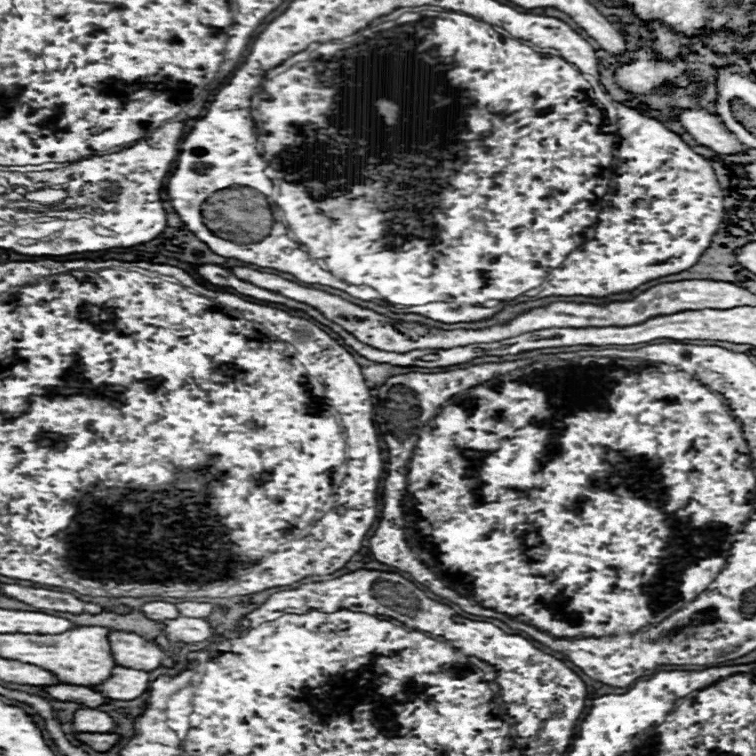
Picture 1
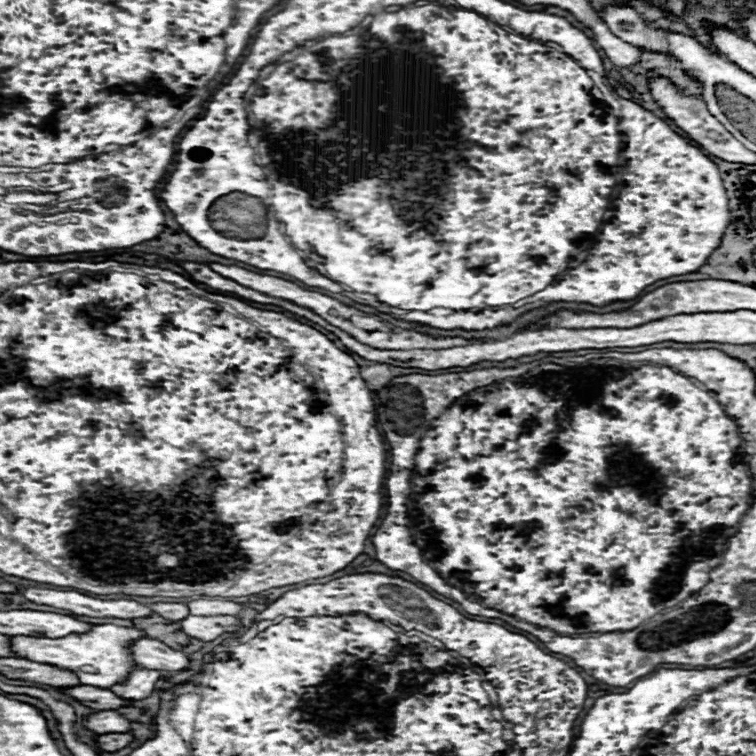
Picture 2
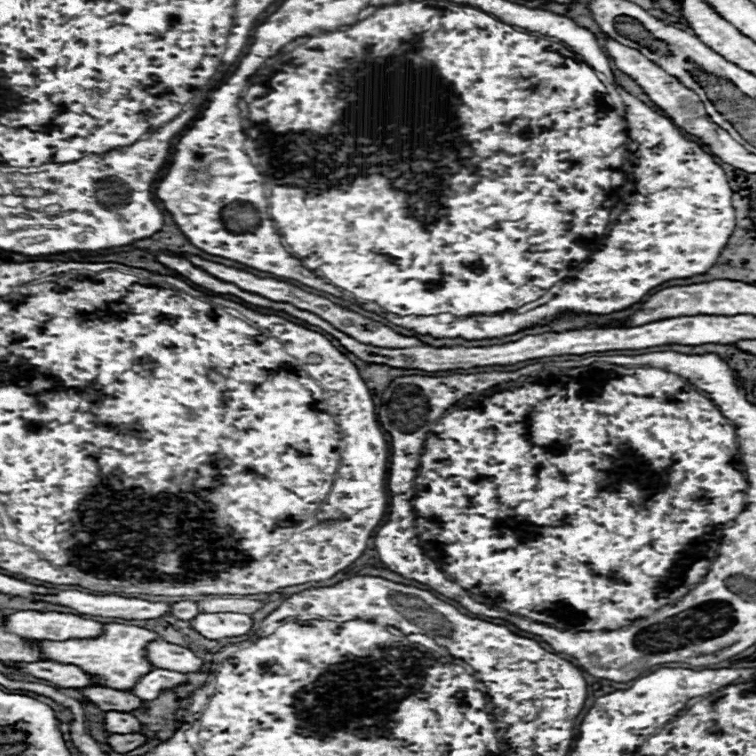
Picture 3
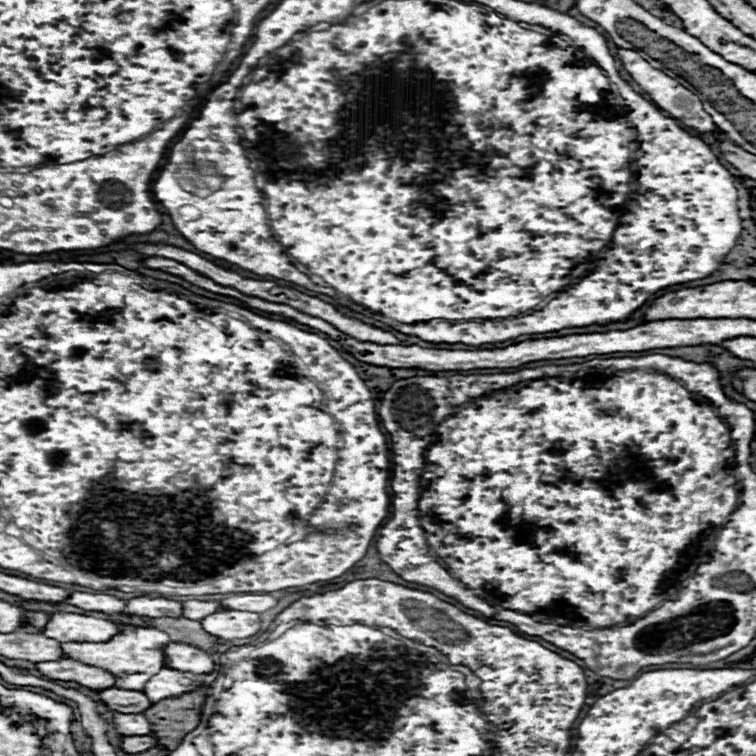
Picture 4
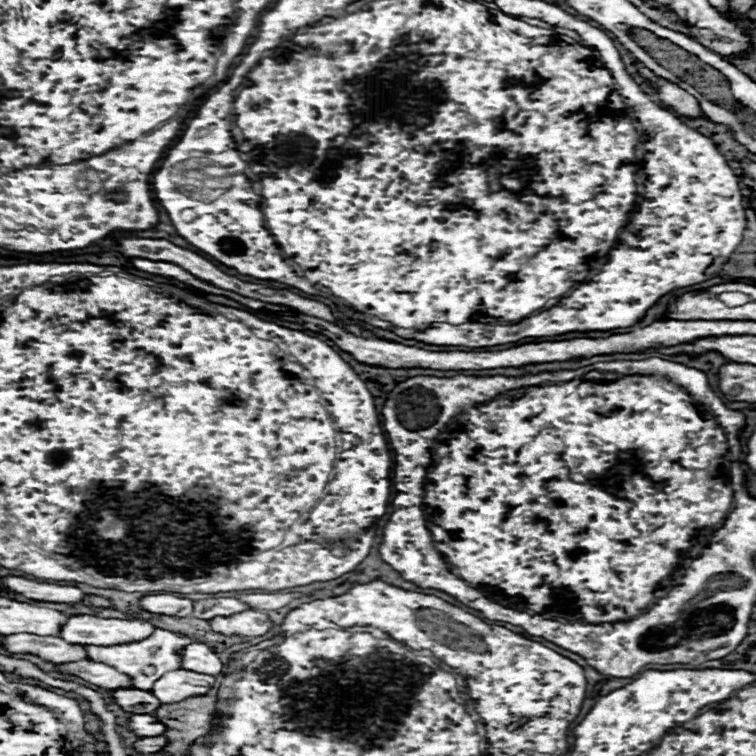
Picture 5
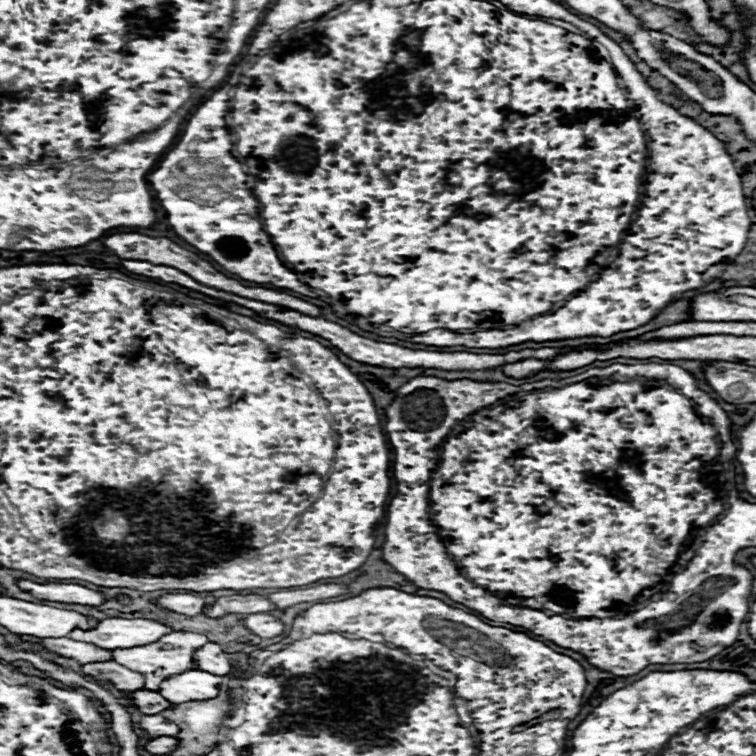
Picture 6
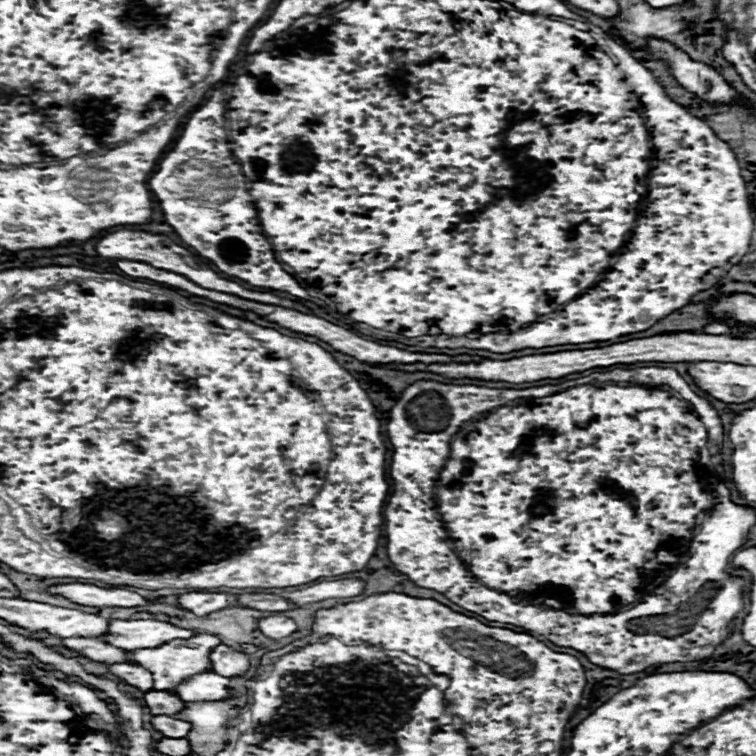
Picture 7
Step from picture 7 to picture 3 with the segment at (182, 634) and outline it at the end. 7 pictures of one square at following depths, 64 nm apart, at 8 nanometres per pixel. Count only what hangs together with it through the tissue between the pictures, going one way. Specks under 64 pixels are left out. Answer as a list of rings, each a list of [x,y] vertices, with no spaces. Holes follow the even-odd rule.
[[[20,610],[14,614],[8,616],[6,632],[14,632],[36,640],[70,640],[70,638],[84,640],[102,636],[104,632],[102,622],[78,614],[34,612],[34,610]]]

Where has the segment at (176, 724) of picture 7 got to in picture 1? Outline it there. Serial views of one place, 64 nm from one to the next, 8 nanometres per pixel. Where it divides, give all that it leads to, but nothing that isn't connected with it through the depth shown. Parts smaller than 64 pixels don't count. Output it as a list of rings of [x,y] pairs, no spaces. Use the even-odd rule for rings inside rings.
[[[84,708],[76,712],[74,728],[78,732],[112,732],[116,728],[116,722],[106,712]]]

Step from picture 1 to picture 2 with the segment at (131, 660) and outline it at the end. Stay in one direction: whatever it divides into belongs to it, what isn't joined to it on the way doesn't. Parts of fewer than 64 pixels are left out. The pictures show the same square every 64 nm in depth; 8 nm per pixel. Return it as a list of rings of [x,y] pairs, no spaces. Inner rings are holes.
[[[144,638],[134,646],[134,658],[140,668],[180,672],[190,668],[190,658],[182,650],[174,650],[160,640]]]

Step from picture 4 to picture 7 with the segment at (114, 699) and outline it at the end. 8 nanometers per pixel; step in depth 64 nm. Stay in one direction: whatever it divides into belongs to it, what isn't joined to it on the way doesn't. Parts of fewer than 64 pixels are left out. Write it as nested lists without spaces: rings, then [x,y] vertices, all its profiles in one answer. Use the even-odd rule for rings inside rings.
[[[154,690],[144,694],[144,704],[152,714],[166,714],[166,716],[174,716],[184,708],[184,700],[180,700],[178,696],[170,692],[154,692]]]

